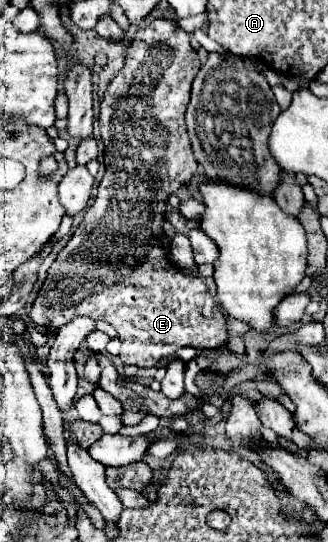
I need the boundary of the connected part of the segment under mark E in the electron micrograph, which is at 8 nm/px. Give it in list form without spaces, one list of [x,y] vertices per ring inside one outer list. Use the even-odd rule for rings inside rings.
[[[160,18],[136,32],[124,68],[112,78],[100,102],[98,122],[104,142],[106,174],[98,186],[94,204],[86,210],[74,236],[50,266],[48,278],[30,312],[30,320],[44,328],[60,328],[76,316],[90,316],[92,320],[112,324],[122,342],[122,364],[134,364],[138,368],[154,366],[160,358],[180,350],[180,346],[218,348],[226,340],[226,318],[206,284],[174,268],[162,244],[166,238],[164,222],[168,198],[176,194],[198,168],[184,124],[192,80],[198,70],[200,60],[190,46],[190,34],[176,22]]]

